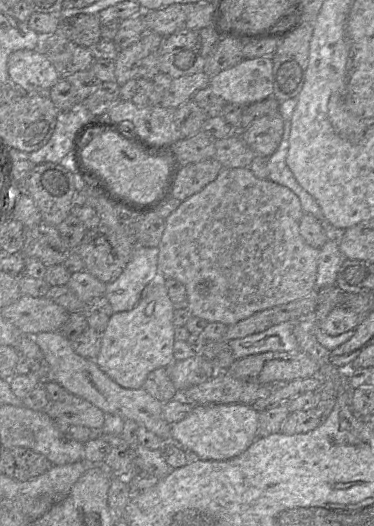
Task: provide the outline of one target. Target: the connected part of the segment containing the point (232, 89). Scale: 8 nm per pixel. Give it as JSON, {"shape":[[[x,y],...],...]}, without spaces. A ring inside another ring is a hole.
{"shape":[[[271,57],[243,58],[233,67],[211,76],[210,87],[227,103],[248,106],[273,96],[272,70]]]}

